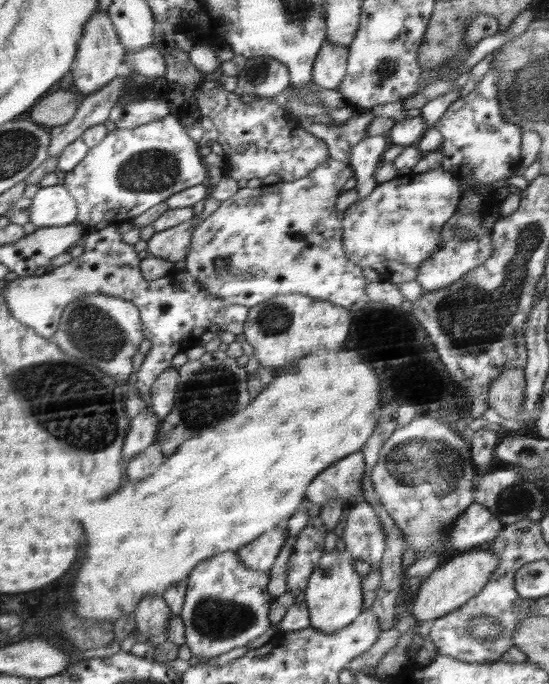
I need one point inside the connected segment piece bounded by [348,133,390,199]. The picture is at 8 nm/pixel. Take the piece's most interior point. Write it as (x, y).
(366, 156)

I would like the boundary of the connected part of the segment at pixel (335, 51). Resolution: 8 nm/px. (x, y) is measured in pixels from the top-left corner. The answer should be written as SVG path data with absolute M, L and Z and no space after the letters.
M324 43L316 56L311 76L320 88L337 90L347 76L347 59L350 58L349 48L336 44Z

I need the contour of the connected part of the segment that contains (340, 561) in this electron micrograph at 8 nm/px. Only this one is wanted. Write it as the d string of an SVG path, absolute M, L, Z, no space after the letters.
M334 548L330 552L324 552L304 593L304 604L310 613L310 627L320 629L324 633L332 633L355 622L364 611L362 579L354 570L353 558L347 551Z

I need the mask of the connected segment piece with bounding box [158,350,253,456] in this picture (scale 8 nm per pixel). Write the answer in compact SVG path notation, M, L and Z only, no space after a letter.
M222 350L205 352L197 360L190 359L178 370L182 381L178 400L174 412L163 419L158 434L158 443L163 446L163 452L167 456L174 455L184 442L196 437L204 428L214 427L234 413L244 410L253 399L247 386L249 380L247 371L238 366L236 358L228 356Z

